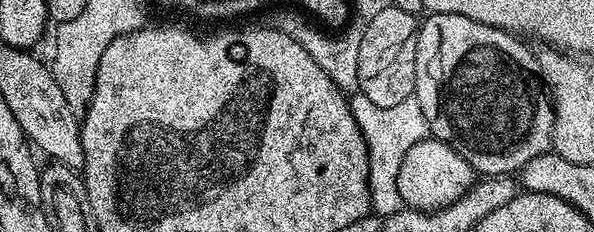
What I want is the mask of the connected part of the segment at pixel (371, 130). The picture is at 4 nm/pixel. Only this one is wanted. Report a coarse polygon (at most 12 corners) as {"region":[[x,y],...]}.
{"region":[[351,95],[368,145],[377,215],[405,209],[398,168],[429,137],[415,96],[378,108]]}

